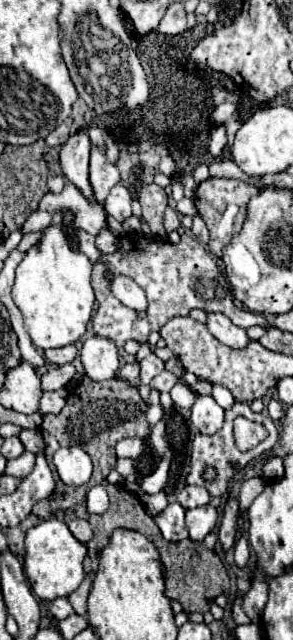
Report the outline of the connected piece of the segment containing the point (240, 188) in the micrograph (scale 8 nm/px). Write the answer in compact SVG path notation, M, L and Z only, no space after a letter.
M208 178L196 188L194 202L196 202L198 214L204 218L210 230L208 246L212 254L222 256L222 246L226 246L242 230L242 222L246 218L246 204L256 194L258 194L256 186L242 180L228 180L228 178Z

